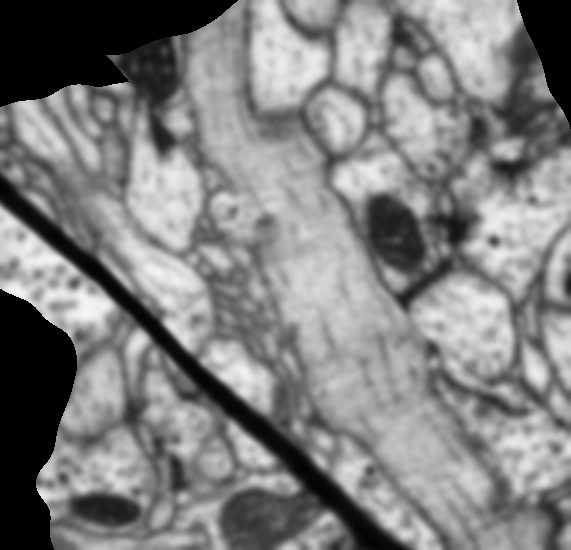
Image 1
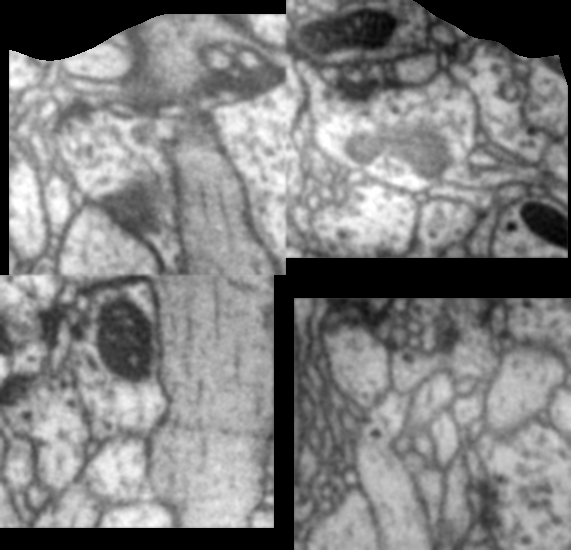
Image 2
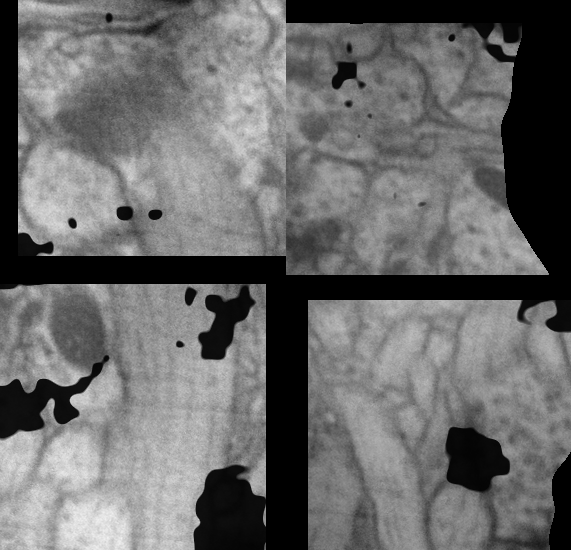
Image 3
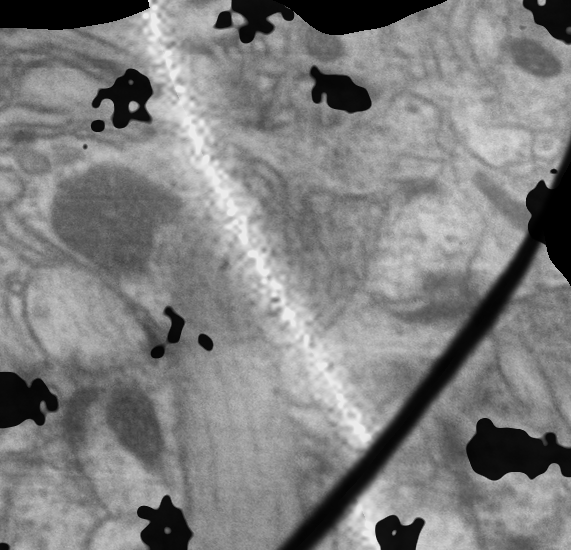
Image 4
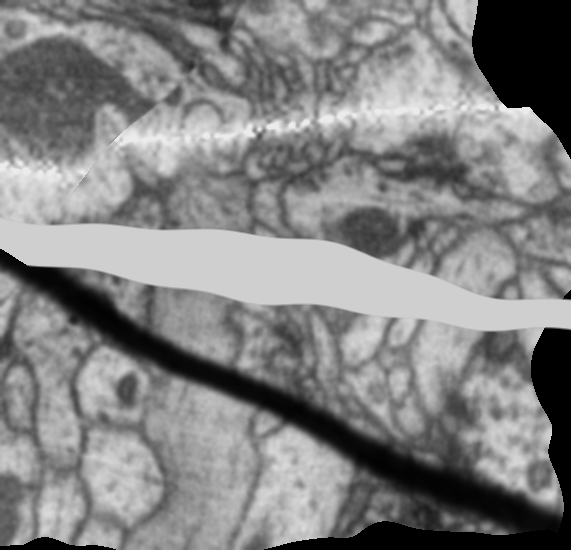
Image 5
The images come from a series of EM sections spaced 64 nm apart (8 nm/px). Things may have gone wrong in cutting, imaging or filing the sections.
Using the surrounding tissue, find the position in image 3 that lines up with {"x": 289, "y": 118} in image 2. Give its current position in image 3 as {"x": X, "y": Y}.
{"x": 256, "y": 56}

